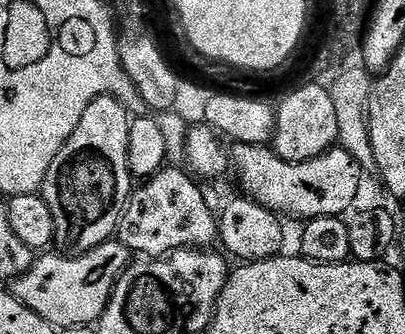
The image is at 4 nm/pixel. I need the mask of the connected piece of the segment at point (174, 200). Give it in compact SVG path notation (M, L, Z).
M164 168L146 179L140 190L139 187L132 189L119 218L117 238L136 255L148 259L162 258L174 250L207 248L212 245L211 241L216 241L216 215L211 215L207 198L199 191L199 182L186 169L183 170Z

